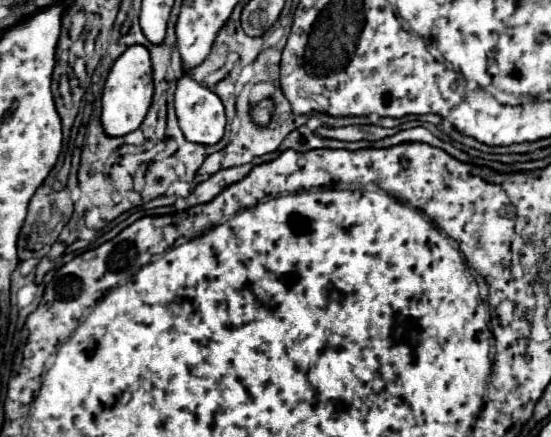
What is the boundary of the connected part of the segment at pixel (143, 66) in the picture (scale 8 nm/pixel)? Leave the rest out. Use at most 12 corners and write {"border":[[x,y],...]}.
{"border":[[130,45],[102,93],[110,137],[136,131],[154,95],[152,61]]}

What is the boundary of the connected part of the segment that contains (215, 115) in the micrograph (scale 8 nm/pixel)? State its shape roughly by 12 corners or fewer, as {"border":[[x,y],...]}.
{"border":[[184,75],[174,95],[188,141],[224,135],[220,97]]}

